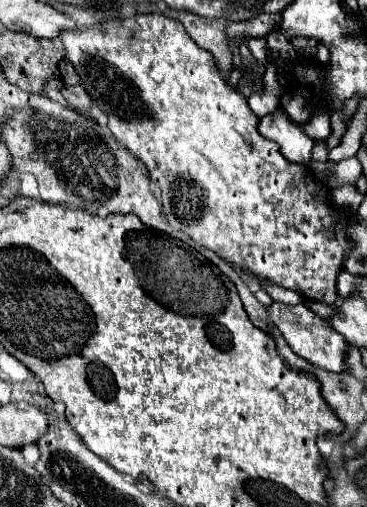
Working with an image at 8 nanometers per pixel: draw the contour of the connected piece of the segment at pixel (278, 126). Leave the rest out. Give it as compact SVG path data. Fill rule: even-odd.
M277 107L275 113L265 115L259 123L259 131L263 137L279 143L285 159L289 159L293 163L309 165L313 139L307 137L303 133L303 129L299 129L295 123L289 121L283 107Z

